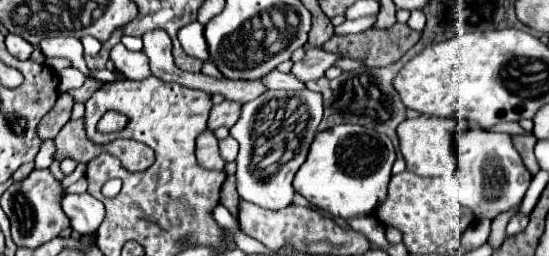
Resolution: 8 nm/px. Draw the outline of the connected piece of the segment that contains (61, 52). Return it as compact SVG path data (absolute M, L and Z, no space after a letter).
M54 36L54 38L44 38L38 48L42 50L42 54L46 58L52 58L52 56L60 56L60 58L68 58L72 62L74 68L78 68L82 74L90 76L90 70L84 62L84 56L82 56L82 44L80 44L80 38L74 38L74 36Z

